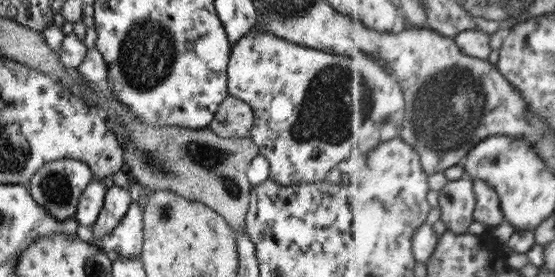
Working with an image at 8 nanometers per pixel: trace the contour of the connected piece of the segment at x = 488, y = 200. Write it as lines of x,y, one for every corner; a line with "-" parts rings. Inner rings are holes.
475,179
474,182
477,195
475,219
488,226
497,227
502,225
506,219
501,202
501,194
486,180

